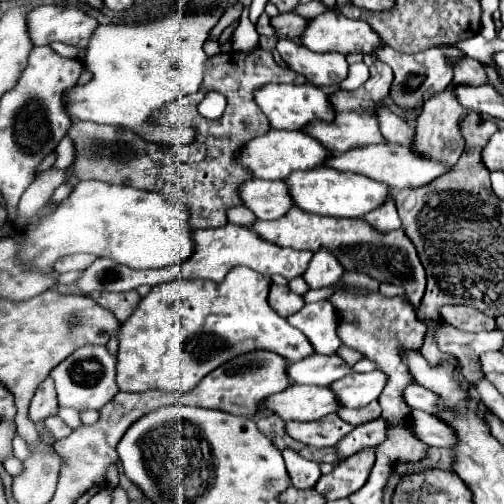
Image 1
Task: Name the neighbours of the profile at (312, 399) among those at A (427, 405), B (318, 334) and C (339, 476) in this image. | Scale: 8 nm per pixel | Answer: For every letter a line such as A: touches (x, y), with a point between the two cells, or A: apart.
A: apart
B: apart
C: apart

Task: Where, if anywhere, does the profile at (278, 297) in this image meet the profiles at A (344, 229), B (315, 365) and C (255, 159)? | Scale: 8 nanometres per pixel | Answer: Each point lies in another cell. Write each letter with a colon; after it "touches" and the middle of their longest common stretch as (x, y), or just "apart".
A: apart
B: apart
C: apart

